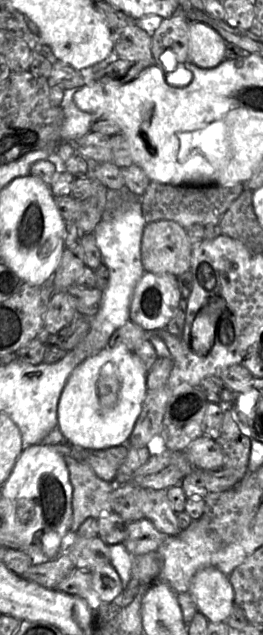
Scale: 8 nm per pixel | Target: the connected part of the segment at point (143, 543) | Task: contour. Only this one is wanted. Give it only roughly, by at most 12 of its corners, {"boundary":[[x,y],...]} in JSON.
{"boundary":[[149,519],[128,523],[123,544],[131,555],[157,551],[167,536]]}

